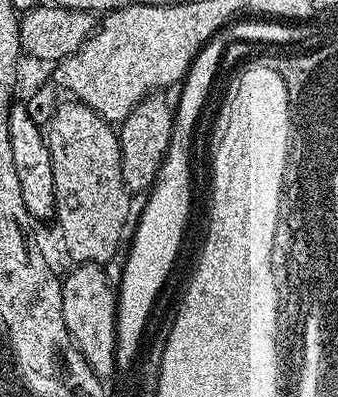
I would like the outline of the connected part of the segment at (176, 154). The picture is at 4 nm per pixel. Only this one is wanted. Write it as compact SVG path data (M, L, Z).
M236 19L225 24L216 36L211 37L196 53L192 66L188 69L182 84L179 86L180 102L175 102L172 119L172 134L170 147L156 177L156 183L147 194L148 202L140 213L140 222L136 225L136 233L131 234L131 247L127 257L125 269L117 288L116 367L126 367L130 357L136 349L138 337L146 337L148 321L154 303L163 289L172 267L178 257L180 247L184 241L184 228L188 225L188 216L192 213L192 189L194 190L192 172L192 134L197 132L196 120L208 101L208 92L212 89L212 80L220 69L220 60L226 57L228 41L239 37L255 36L276 41L287 41L288 38L299 38L307 42L310 37L307 24L285 23L280 19Z

